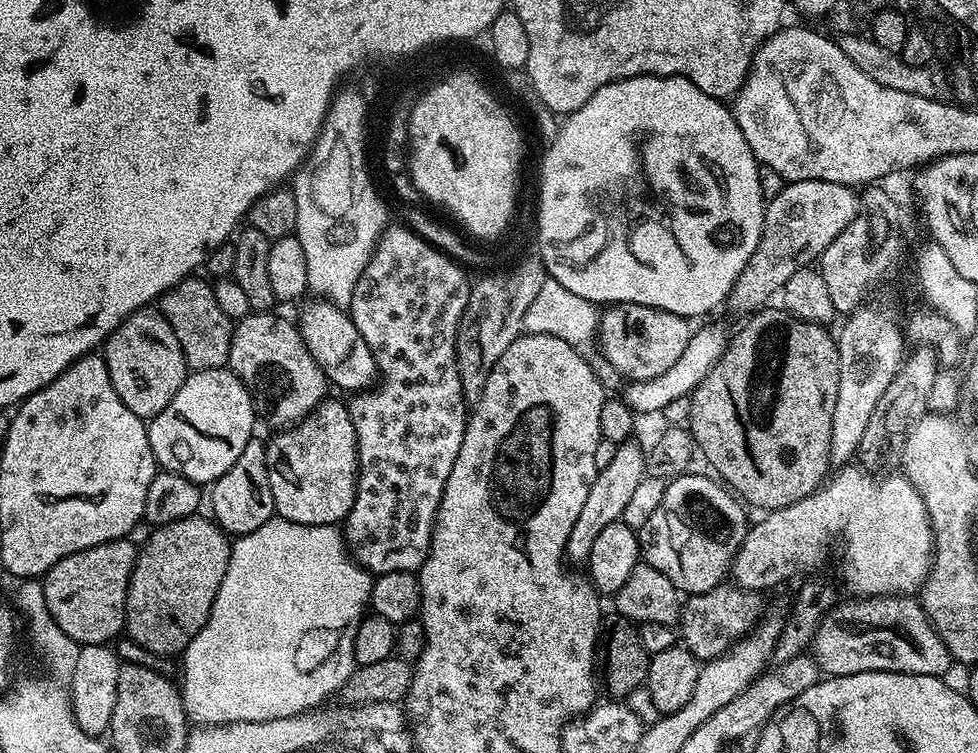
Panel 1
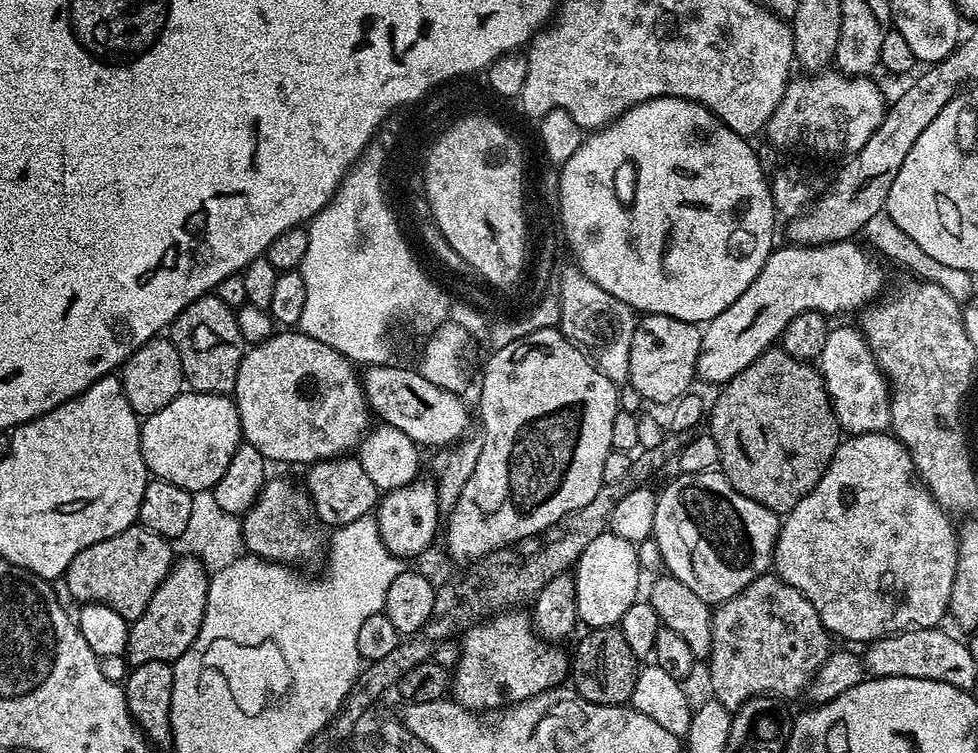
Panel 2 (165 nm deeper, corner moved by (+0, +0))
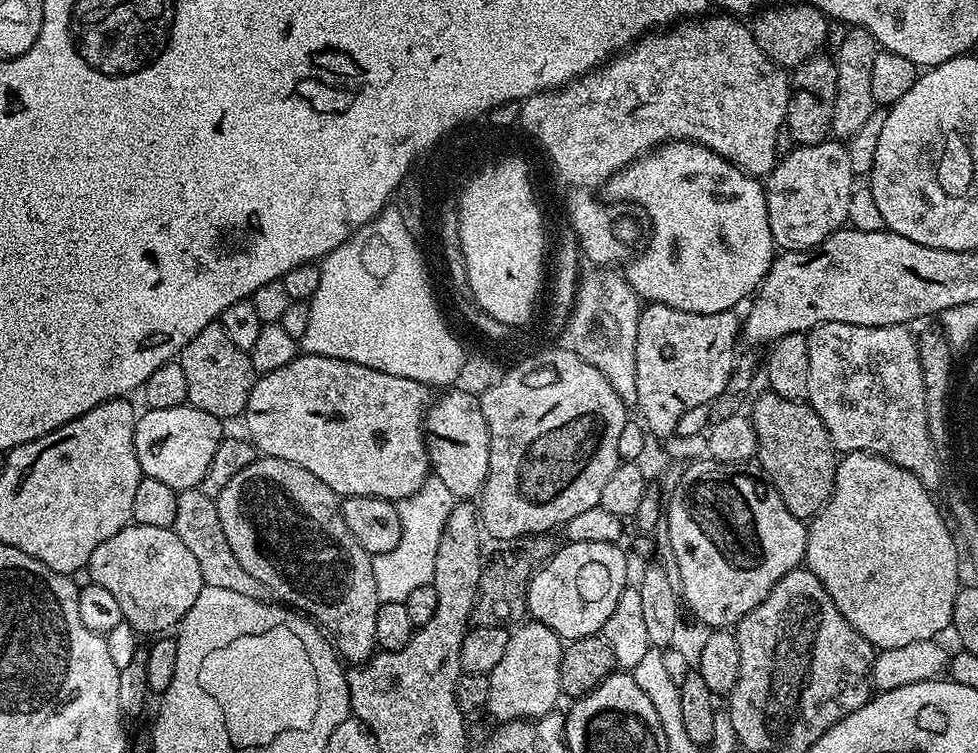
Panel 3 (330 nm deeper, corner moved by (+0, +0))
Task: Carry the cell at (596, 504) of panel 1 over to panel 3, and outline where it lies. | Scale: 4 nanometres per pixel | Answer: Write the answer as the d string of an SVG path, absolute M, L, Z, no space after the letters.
M529 619L528 624L521 626L517 632L513 631L506 642L506 655L494 666L494 670L488 673L490 682L490 694L486 712L489 712L496 722L511 722L525 718L545 716L547 712L557 707L556 699L561 699L560 671L562 670L562 654L566 647L565 641L548 624L541 624L538 620Z

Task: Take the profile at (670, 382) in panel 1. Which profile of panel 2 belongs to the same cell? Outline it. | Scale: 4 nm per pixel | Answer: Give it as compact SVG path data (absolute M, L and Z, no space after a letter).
M855 239L834 242L833 244L794 244L788 248L777 247L768 256L768 261L762 266L758 278L742 290L742 298L738 302L730 302L722 314L707 321L700 333L700 353L696 363L697 377L708 384L723 386L736 377L739 372L746 370L750 362L754 362L766 349L773 347L779 341L780 335L786 330L794 318L803 312L852 312L871 305L881 295L884 288L884 272L880 269L879 259L871 260L869 253L856 245Z

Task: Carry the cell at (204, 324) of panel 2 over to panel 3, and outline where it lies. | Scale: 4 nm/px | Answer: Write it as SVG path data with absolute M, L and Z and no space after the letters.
M219 322L206 326L206 330L190 338L187 346L180 351L178 362L182 366L182 374L186 374L187 403L192 407L214 414L214 418L221 422L229 422L235 416L237 419L243 413L258 373L252 369L251 355L238 350L238 346L230 342Z

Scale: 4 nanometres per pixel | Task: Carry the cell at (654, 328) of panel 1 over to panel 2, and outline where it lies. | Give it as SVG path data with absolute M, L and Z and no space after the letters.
M644 314L636 321L636 329L633 334L633 341L630 344L629 374L627 383L632 384L632 388L644 400L649 400L652 404L671 405L680 399L693 387L692 380L697 379L696 363L700 353L700 333L701 329L697 325L670 318L669 316L654 316Z

